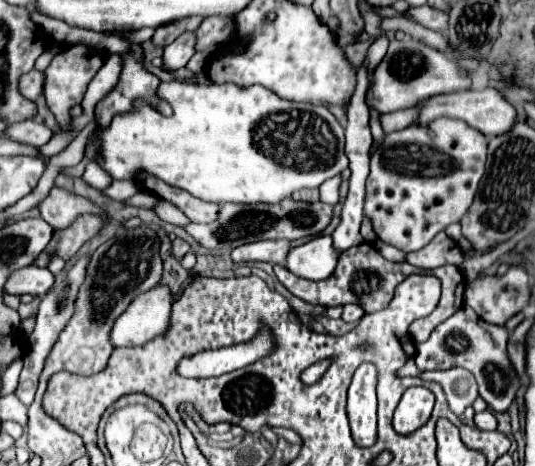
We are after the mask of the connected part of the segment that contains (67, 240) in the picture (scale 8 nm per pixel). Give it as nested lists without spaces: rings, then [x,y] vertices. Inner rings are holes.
[[[81,214],[67,230],[61,230],[57,234],[53,234],[49,246],[45,248],[45,252],[37,258],[37,266],[47,266],[49,256],[55,252],[59,254],[63,260],[69,260],[71,256],[75,256],[75,252],[89,240],[93,238],[99,228],[103,224],[103,218],[97,214]]]

